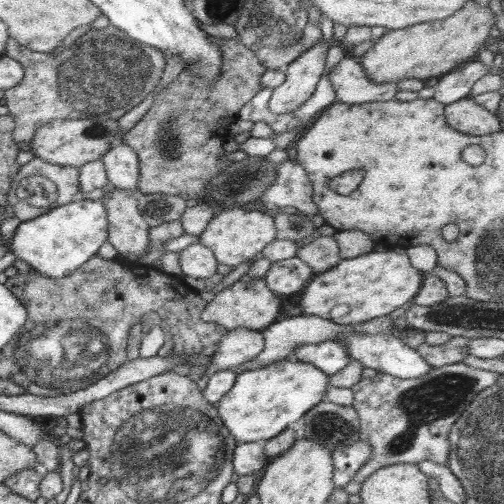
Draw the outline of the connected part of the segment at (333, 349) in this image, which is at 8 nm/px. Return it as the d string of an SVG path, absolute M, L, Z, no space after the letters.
M330 340L317 344L304 344L302 347L298 345L292 357L317 366L327 375L338 373L351 359L350 354L346 352L346 346Z

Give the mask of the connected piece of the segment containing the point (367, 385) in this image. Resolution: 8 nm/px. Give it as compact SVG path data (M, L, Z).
M462 362L447 364L418 378L398 378L377 373L373 378L362 378L354 386L353 407L359 416L360 440L368 442L372 453L358 473L343 489L348 494L359 494L362 482L376 470L394 464L418 464L432 460L436 464L448 464L450 457L450 429L460 418L468 403L494 383L500 374L468 366Z

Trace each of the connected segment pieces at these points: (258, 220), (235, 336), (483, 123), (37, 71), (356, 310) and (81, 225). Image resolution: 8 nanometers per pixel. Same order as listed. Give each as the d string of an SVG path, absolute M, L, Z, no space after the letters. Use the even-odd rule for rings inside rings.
M235 208L216 212L213 220L206 226L199 243L207 246L218 264L237 267L254 260L256 254L262 253L266 245L276 239L277 233L272 216L266 213Z
M248 328L227 330L220 338L206 373L208 377L220 370L232 369L257 357L264 348L261 331Z
M464 98L445 105L445 121L462 134L482 136L502 128L498 115L486 110L472 99Z
M111 24L101 29L90 29L81 38L78 38L78 40L76 40L76 42L70 47L66 49L60 49L60 52L58 52L58 54L54 54L54 52L46 53L30 50L28 47L22 46L19 42L16 42L14 38L9 37L4 54L20 62L25 72L24 78L16 86L14 86L14 88L5 90L5 98L9 113L12 115L12 117L14 117L15 122L15 127L12 131L12 138L17 143L20 142L20 144L22 144L22 142L24 142L24 144L29 145L32 144L32 140L34 140L34 134L36 134L36 130L38 130L40 125L46 124L46 122L66 119L80 120L92 116L108 116L112 119L119 119L120 117L125 115L128 110L133 109L134 106L142 102L142 99L146 99L146 96L148 96L148 94L152 93L154 87L156 87L156 85L160 83L159 80L162 78L166 66L165 56L160 52L160 50L156 50L156 48L152 46L142 44L142 42L135 41L133 38L130 38L125 32L122 32L122 30L116 28L116 26L112 26Z
M379 248L357 258L342 259L331 270L316 275L306 286L298 306L302 314L318 315L338 325L356 325L389 315L406 302L411 302L425 276L414 269L404 250Z
M78 197L70 204L64 204L50 212L42 214L28 222L22 222L12 240L12 247L8 250L13 251L17 259L22 259L30 267L39 271L39 274L47 278L65 278L75 273L80 267L85 265L90 258L93 258L109 238L109 223L106 206L102 200L85 200Z

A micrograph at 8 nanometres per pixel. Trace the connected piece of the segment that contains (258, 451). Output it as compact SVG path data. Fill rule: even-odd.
M263 442L238 443L234 450L234 471L236 477L240 475L260 475L271 458L264 455Z

